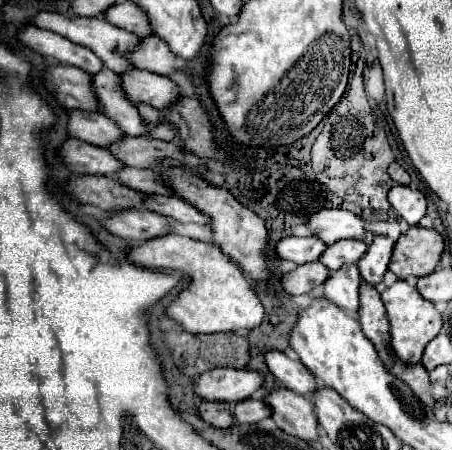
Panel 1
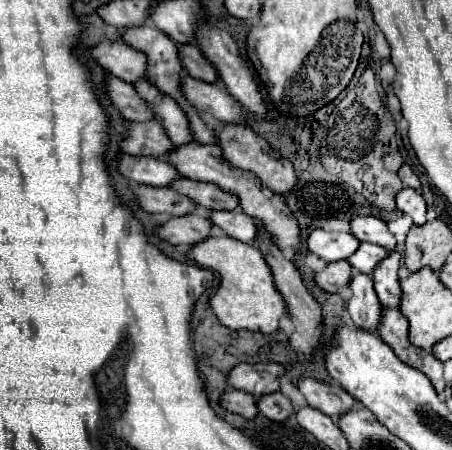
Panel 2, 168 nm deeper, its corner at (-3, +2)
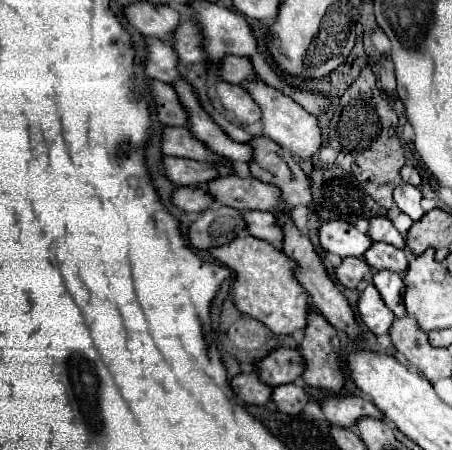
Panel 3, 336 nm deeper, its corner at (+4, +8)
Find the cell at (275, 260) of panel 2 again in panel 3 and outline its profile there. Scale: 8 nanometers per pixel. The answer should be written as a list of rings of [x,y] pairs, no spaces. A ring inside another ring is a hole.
[[[311,312],[309,324],[305,328],[305,338],[301,340],[301,354],[307,362],[307,370],[303,374],[303,382],[309,388],[319,388],[329,394],[339,394],[345,384],[345,374],[341,368],[341,342],[337,336],[337,330],[321,316]]]

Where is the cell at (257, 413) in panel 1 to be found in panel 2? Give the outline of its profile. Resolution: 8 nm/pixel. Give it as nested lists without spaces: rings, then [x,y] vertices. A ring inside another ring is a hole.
[[[280,392],[260,396],[256,400],[256,406],[258,406],[260,414],[264,414],[268,420],[274,420],[274,422],[282,422],[290,414],[294,414],[294,408],[292,408],[290,400],[286,396],[282,396]]]

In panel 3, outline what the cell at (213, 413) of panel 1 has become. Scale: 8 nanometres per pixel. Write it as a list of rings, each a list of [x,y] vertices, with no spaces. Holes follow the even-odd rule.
[[[257,372],[239,374],[231,380],[231,388],[245,404],[265,404],[271,398],[271,386],[263,384]]]

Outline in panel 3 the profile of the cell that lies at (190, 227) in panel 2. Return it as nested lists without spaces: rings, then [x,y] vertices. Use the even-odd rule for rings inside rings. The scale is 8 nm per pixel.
[[[215,202],[209,210],[203,212],[203,216],[197,222],[193,222],[189,240],[195,248],[209,250],[229,244],[231,240],[235,240],[239,232],[245,234],[245,230],[247,222],[243,220],[243,212],[239,220],[239,210]]]

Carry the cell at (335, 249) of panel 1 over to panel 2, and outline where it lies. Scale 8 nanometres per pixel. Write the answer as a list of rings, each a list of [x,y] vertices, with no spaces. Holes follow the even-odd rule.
[[[360,244],[360,250],[356,250],[356,254],[352,254],[352,258],[348,258],[348,264],[364,274],[370,274],[376,264],[388,256],[388,250],[384,250],[382,246],[376,244]]]

